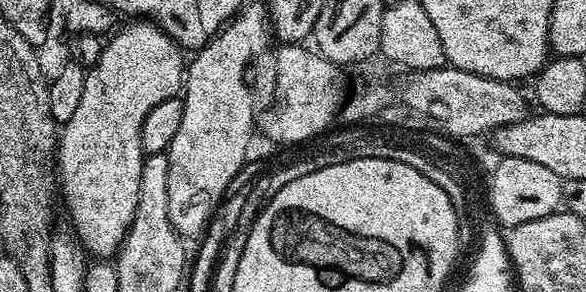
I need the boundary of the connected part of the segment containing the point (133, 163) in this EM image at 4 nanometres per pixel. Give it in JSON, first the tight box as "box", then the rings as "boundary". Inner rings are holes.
{"box":[54,19,186,259],"boundary":[[[136,19],[128,24],[132,25],[121,24],[120,34],[118,29],[115,35],[104,41],[104,50],[98,63],[87,70],[82,100],[72,118],[63,122],[54,154],[54,165],[56,161],[56,169],[60,172],[58,193],[64,196],[64,205],[72,220],[71,232],[83,245],[85,254],[96,259],[115,258],[134,219],[146,156],[140,138],[146,115],[154,111],[158,103],[177,96],[186,81],[186,53],[173,37],[147,19]]]}

